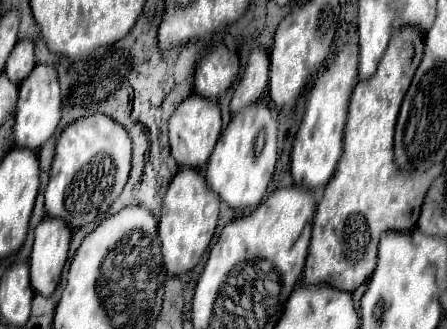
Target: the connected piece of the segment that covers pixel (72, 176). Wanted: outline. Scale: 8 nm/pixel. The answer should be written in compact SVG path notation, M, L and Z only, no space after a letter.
M93 114L71 122L57 140L57 174L45 188L45 210L71 228L93 222L121 194L131 170L131 138L127 130L105 114Z

